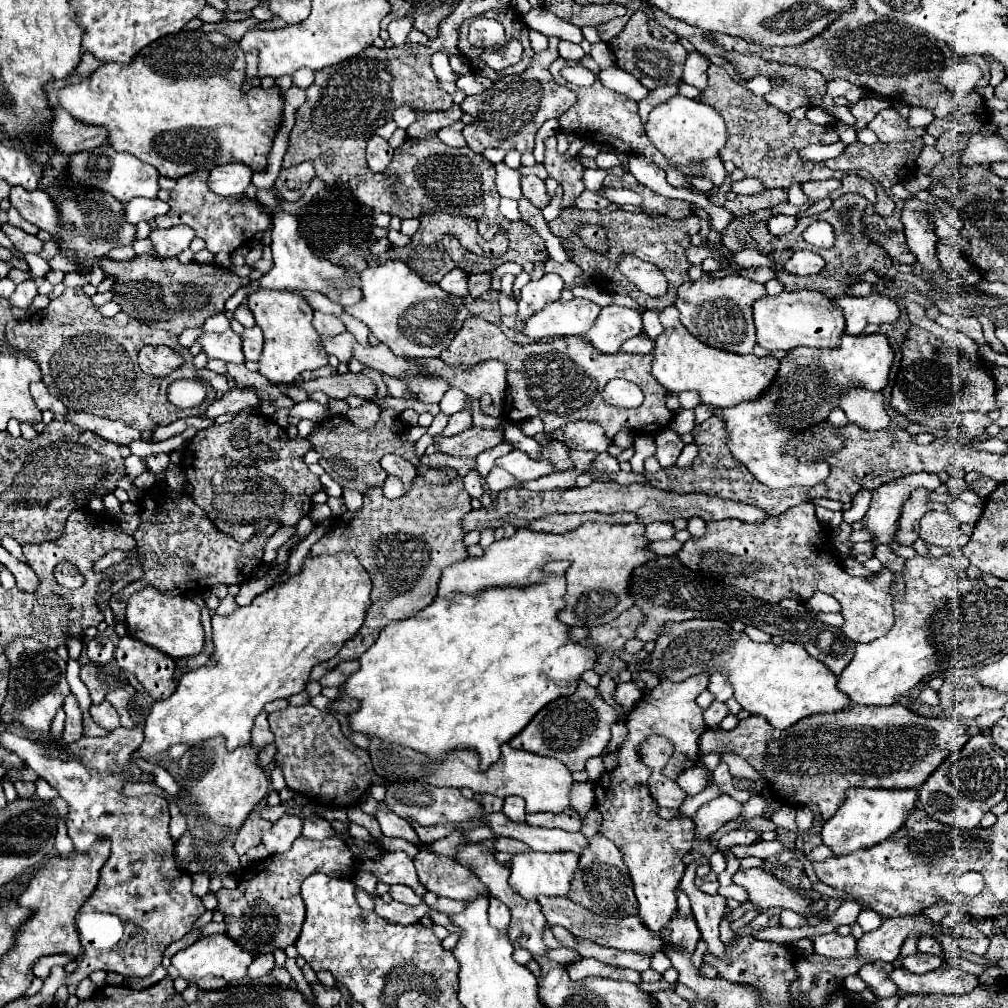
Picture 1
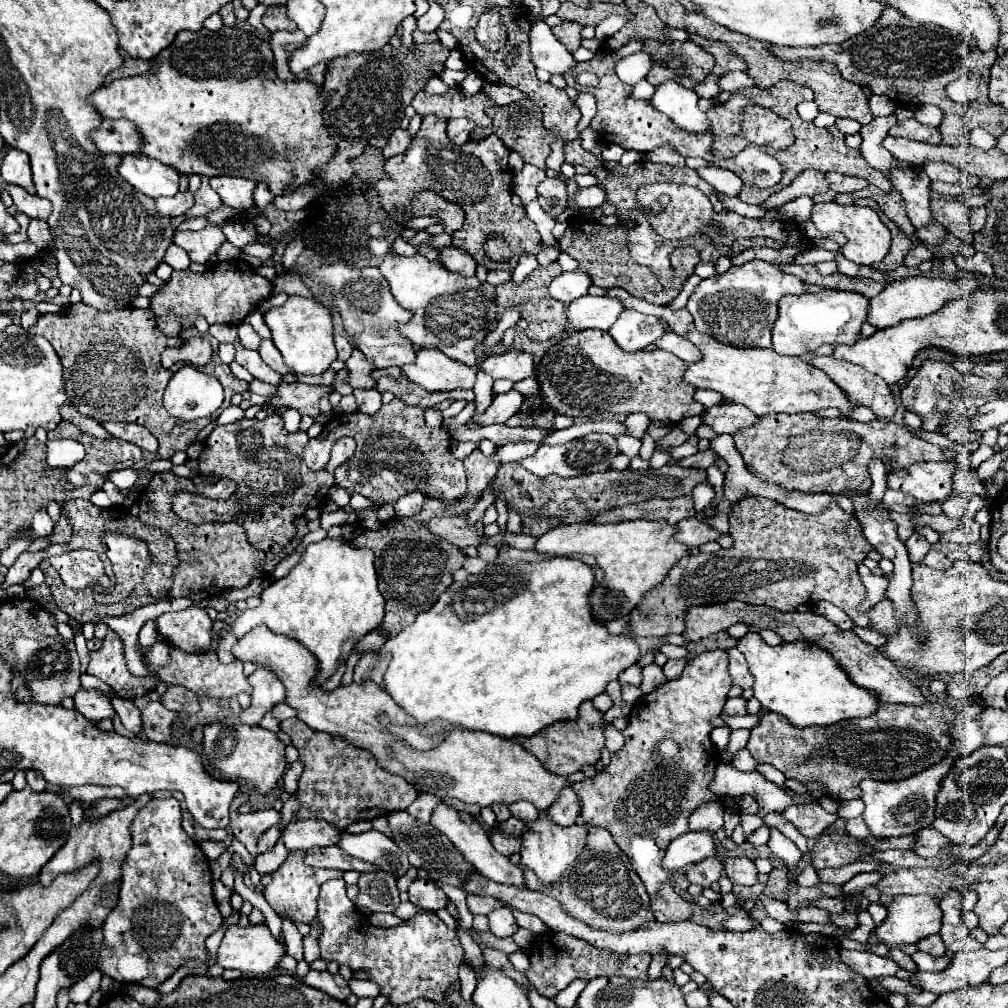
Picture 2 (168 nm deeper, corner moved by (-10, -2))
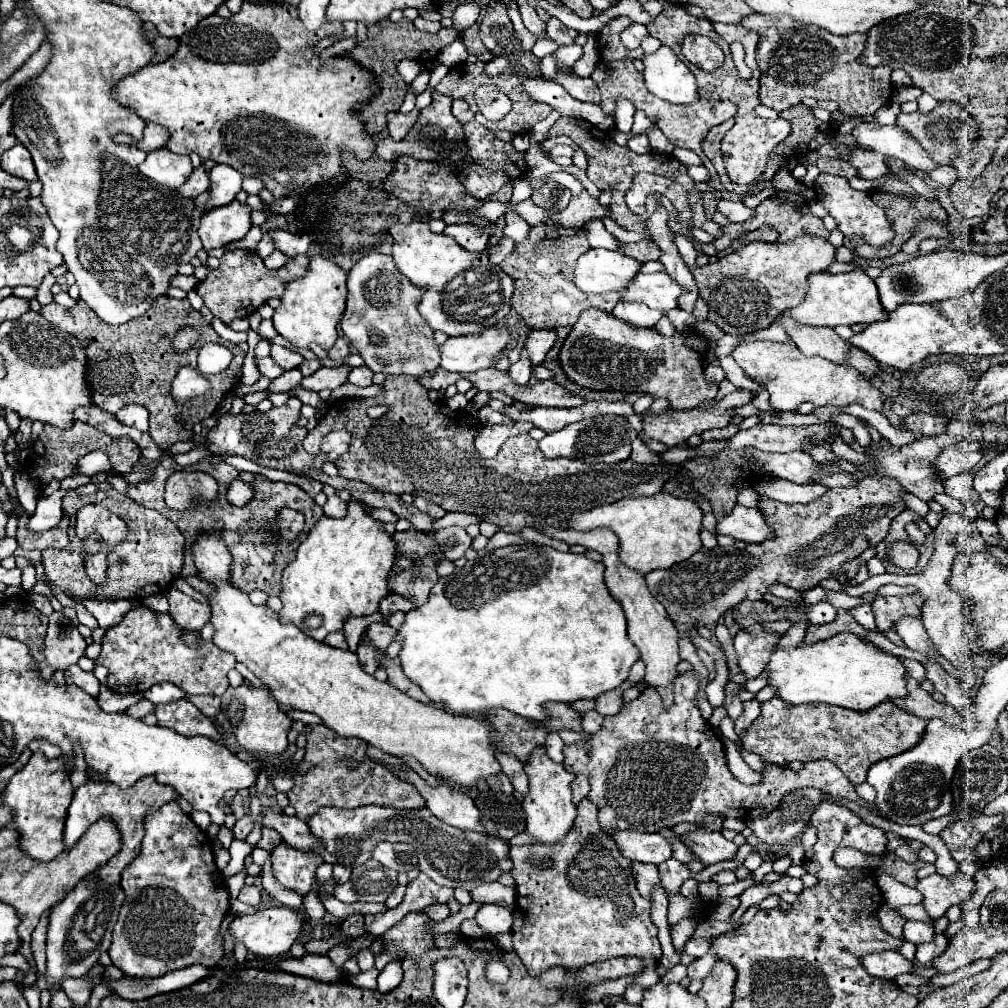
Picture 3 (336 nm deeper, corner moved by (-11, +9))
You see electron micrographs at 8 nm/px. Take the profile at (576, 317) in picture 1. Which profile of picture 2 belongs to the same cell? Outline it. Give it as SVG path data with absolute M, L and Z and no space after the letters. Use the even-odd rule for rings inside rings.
M583 295L567 303L565 329L567 333L575 333L583 329L607 331L615 323L621 311L623 311L623 305L619 299Z

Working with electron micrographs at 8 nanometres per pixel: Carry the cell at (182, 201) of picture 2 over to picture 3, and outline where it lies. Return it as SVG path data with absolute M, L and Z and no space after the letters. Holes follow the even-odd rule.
M202 164L198 170L192 172L192 176L188 178L188 182L178 188L178 192L180 192L182 196L186 196L186 198L194 198L194 196L198 196L198 194L204 194L204 192L208 190L208 186L210 186L208 172L206 172L206 168L204 168L204 164Z

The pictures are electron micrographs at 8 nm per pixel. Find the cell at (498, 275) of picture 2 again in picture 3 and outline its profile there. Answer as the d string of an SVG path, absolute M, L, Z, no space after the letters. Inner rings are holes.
M504 236L500 242L496 242L494 246L490 246L490 250L488 250L490 262L492 264L500 264L506 256L512 254L512 250L514 250L514 240L508 238L508 236Z

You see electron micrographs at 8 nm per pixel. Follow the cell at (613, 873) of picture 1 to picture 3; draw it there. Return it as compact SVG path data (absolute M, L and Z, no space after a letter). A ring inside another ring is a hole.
M584 798L578 806L578 816L574 820L572 830L562 838L562 842L554 846L512 846L512 860L514 870L510 872L516 880L516 904L512 908L514 924L512 924L512 944L516 954L520 956L522 964L528 968L530 976L538 976L540 972L546 972L554 966L564 966L570 972L578 972L580 968L620 958L620 956L638 956L644 960L646 968L644 972L633 976L622 976L616 980L605 980L598 986L592 986L580 991L581 998L588 998L586 1002L599 1002L605 995L620 996L625 993L630 984L642 984L646 988L654 986L656 980L660 980L654 972L654 968L660 962L662 948L656 938L658 930L650 920L650 900L642 898L636 892L636 882L632 880L630 860L624 860L620 852L616 852L616 844L608 840L608 834L602 832L596 816L596 806ZM532 858L552 858L554 868L534 868L528 860Z

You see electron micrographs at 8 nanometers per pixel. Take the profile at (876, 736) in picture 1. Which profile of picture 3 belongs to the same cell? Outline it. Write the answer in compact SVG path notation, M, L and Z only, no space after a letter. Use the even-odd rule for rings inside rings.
M774 696L762 704L760 716L738 738L744 750L778 766L786 766L792 760L812 762L826 758L834 762L856 786L866 780L866 772L872 764L916 746L926 730L926 724L928 722L922 718L898 710L892 702L882 702L868 712L854 712L820 702L792 706Z

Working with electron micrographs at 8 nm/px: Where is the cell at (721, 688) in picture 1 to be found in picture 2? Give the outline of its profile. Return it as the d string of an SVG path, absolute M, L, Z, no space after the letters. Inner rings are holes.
M731 647L727 653L729 653L729 659L731 659L729 661L729 675L733 679L733 685L737 685L741 689L751 689L753 679L751 679L751 673L747 669L747 661L745 661L743 653L735 647Z

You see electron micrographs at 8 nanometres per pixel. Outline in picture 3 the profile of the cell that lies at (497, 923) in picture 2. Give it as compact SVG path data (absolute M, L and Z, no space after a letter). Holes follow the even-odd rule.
M484 904L476 914L476 922L486 934L496 936L502 932L510 932L512 912L502 906L496 906L496 904Z

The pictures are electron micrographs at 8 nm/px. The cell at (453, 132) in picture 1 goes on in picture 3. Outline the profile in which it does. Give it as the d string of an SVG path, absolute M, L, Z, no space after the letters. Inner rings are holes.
M454 100L452 104L452 114L458 118L458 122L468 122L474 118L472 110L468 108L468 104L464 100Z

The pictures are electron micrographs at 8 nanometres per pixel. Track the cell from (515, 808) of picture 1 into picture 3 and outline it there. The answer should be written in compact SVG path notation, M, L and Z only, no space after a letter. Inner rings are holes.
M498 752L496 760L500 760L498 764L502 766L502 772L510 778L514 790L518 790L520 794L528 794L528 776L524 772L524 764L508 752Z

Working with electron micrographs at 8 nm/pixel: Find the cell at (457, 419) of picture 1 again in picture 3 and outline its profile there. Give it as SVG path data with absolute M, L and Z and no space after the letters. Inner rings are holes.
M524 348L520 352L520 360L516 364L512 364L508 372L516 384L528 384L530 374L532 374L532 362L530 362L530 356Z

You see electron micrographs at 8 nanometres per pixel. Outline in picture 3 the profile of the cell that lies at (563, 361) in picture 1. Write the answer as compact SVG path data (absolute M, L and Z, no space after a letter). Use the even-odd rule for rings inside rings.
M598 308L584 310L560 350L560 364L570 380L592 390L646 392L654 398L668 398L674 410L694 408L712 400L718 384L704 378L704 354L686 348L684 334L662 336L654 328L632 326L614 314Z

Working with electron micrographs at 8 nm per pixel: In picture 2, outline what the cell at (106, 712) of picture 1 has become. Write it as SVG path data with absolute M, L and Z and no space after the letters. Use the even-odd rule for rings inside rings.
M79 689L79 695L75 695L73 701L75 701L75 709L93 723L103 721L103 719L113 719L115 715L111 701L101 691Z

